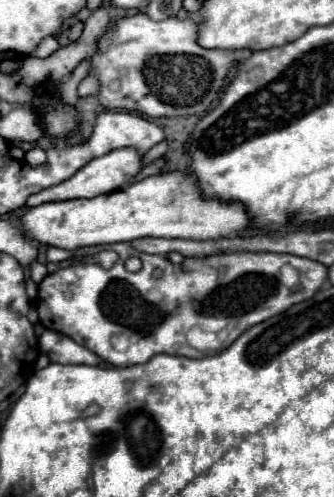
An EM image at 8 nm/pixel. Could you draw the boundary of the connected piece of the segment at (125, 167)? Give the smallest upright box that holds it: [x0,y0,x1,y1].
[26,147,144,207]

